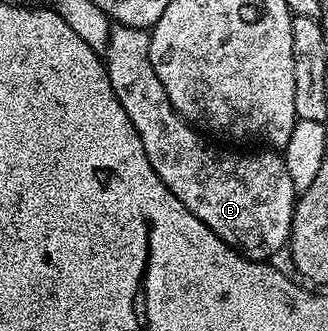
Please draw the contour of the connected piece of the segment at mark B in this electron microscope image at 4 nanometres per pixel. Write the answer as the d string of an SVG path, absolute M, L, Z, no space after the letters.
M119 24L111 27L110 37L104 51L106 73L112 82L112 90L116 90L116 98L120 98L120 106L124 106L124 114L136 126L136 134L140 142L144 142L144 154L148 154L148 162L152 162L152 170L184 202L204 226L212 234L216 234L228 246L241 252L247 260L269 261L278 251L287 247L292 226L292 214L296 189L292 186L292 178L288 178L285 159L277 151L266 152L233 152L230 148L217 148L209 144L207 137L193 124L189 124L174 107L170 105L164 86L160 86L160 78L156 78L156 70L152 70L150 61L150 34L145 28L133 28Z

